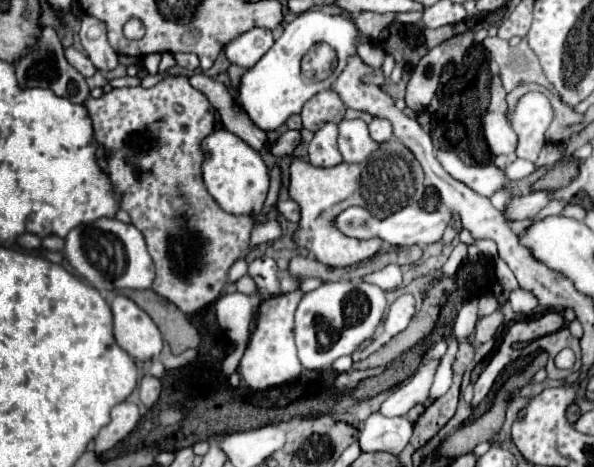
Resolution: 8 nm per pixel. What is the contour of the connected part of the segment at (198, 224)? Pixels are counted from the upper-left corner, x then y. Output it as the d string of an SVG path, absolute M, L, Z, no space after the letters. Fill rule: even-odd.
M168 76L168 78L162 78L156 86L152 88L142 88L142 86L134 86L134 88L114 88L110 92L106 92L104 96L100 96L98 100L94 98L88 98L84 102L86 110L88 110L88 116L92 120L92 128L94 128L94 140L104 146L106 150L106 162L108 162L108 168L106 168L106 174L112 182L112 188L114 192L118 192L122 198L120 198L120 208L126 210L132 218L132 224L144 234L146 238L146 244L148 244L148 252L156 264L156 280L154 280L154 286L152 290L158 292L162 298L170 300L172 304L176 304L184 314L194 314L202 308L206 308L208 304L216 302L218 296L222 294L222 288L226 286L226 272L228 268L234 264L236 258L244 256L250 248L248 248L248 240L250 240L250 230L252 230L252 224L254 220L250 216L234 216L234 214L228 214L224 212L216 200L208 194L206 186L204 186L204 180L202 180L202 162L204 162L204 152L200 148L200 142L210 136L214 132L214 112L192 112L192 102L178 102L180 106L184 106L182 112L176 112L174 110L174 82L180 80L182 76Z

